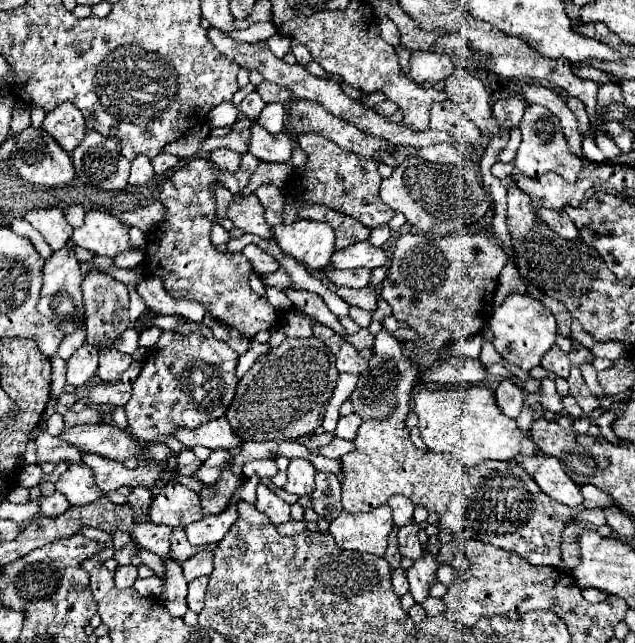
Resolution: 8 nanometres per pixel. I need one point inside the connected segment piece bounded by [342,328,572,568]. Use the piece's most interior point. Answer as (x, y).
(489, 502)

